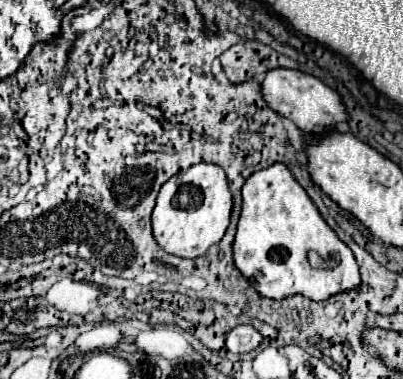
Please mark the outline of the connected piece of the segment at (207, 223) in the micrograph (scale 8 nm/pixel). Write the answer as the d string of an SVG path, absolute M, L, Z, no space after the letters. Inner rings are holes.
M197 163L191 165L189 169L173 175L159 191L157 205L153 209L153 235L159 243L159 247L171 255L177 257L187 257L195 259L205 255L205 251L211 245L217 245L221 237L225 235L229 227L229 217L231 217L231 207L233 207L233 195L229 191L229 179L225 171L219 165L209 165L209 163Z

